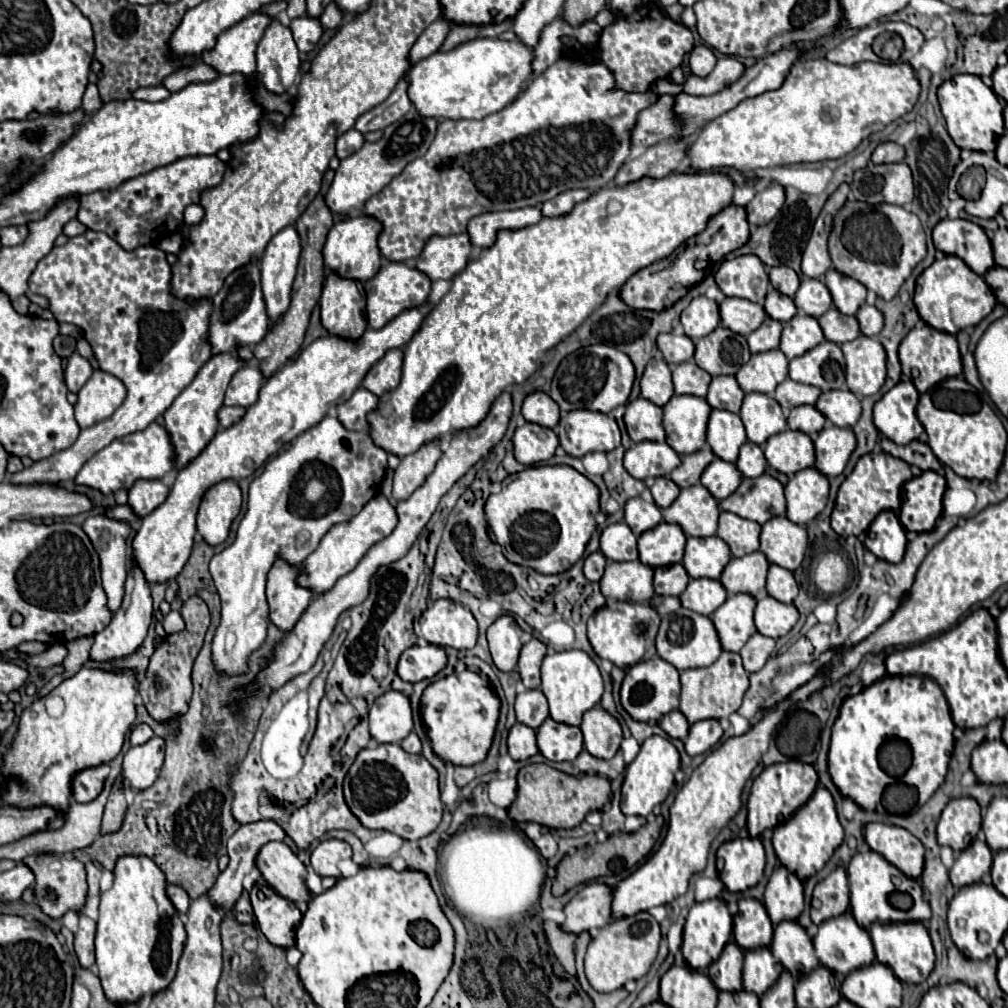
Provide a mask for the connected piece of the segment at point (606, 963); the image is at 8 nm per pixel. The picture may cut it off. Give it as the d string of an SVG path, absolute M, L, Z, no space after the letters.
M637 913L637 917L629 919L615 919L587 947L585 975L591 987L599 993L611 993L623 987L629 979L641 979L657 957L659 939L659 923L649 913Z

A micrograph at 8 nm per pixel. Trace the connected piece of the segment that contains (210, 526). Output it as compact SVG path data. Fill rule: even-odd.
M231 479L213 485L205 493L197 515L197 531L207 545L221 545L229 537L231 523L241 511L241 501L241 489Z

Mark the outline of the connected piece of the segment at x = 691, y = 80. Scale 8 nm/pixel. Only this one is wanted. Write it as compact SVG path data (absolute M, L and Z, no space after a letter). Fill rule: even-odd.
M723 57L717 61L717 69L711 71L707 77L695 77L689 75L685 81L685 93L689 95L713 95L725 87L729 87L729 83L737 81L737 75L741 75L741 71L745 69L743 63L739 63L733 57Z

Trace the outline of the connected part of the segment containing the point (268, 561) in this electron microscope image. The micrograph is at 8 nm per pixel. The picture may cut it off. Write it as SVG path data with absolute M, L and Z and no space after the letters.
M325 415L321 423L301 433L291 447L267 461L263 473L249 485L247 511L235 541L211 559L211 577L221 597L221 623L211 645L213 667L219 675L245 675L249 655L267 639L269 605L265 587L273 563L283 559L291 567L299 567L335 523L353 519L377 495L385 469L385 451L365 443L365 433L345 431L339 419L331 415Z

